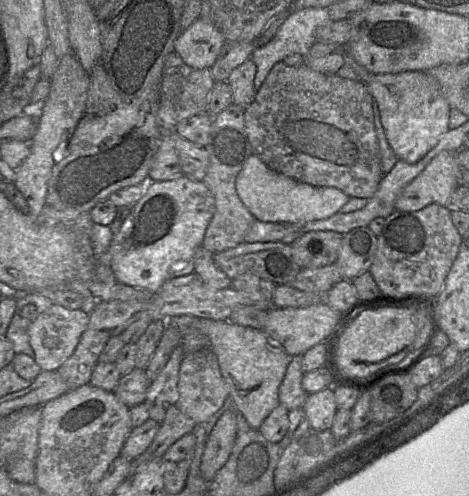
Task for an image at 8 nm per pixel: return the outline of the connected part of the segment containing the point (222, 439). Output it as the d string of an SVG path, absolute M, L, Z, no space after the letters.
M227 410L213 427L201 463L204 478L211 479L220 470L231 454L237 437L237 416L235 411Z

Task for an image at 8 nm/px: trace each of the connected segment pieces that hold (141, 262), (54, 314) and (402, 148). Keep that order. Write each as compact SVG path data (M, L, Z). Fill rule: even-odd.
M182 175L173 180L152 182L130 209L106 253L116 279L135 288L157 292L167 280L192 273L196 249L201 246L214 211L214 196L201 181Z
M52 304L44 310L28 328L34 359L41 369L57 370L72 355L88 323L89 313L84 309L68 309Z
M427 71L373 74L364 84L378 106L385 136L399 159L416 163L449 130L451 107L440 84Z

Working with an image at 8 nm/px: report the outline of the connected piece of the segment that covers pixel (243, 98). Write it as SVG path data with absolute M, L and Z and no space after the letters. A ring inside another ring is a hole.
M248 59L229 75L226 82L231 86L234 104L246 108L255 99L257 92L254 88L256 70L256 64Z

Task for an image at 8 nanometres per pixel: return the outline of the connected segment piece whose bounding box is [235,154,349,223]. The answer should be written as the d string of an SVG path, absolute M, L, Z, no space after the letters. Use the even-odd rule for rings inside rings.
M252 154L244 162L235 181L237 194L255 220L262 222L307 223L327 219L349 200L349 196L335 187L316 187L270 169Z

